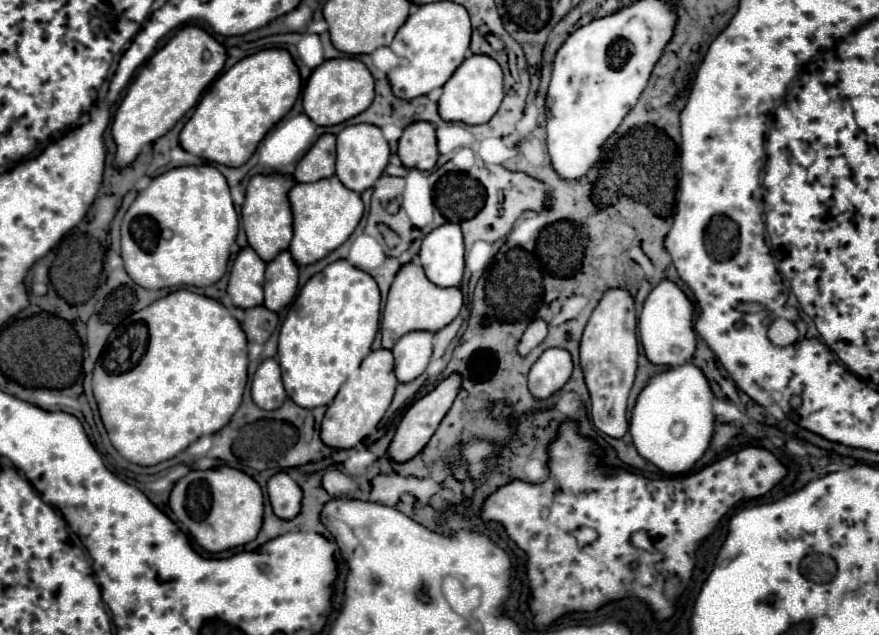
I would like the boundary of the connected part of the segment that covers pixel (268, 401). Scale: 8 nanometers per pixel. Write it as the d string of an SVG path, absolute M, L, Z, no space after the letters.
M266 359L258 365L254 381L252 381L252 399L260 409L278 409L284 399L286 391L282 387L280 365L276 359Z

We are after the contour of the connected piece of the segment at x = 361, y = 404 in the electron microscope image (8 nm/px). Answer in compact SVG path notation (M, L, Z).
M376 349L372 351L360 365L358 377L348 379L334 401L328 405L328 411L322 421L322 441L330 447L338 449L350 449L356 443L360 443L384 417L386 409L390 407L390 401L394 397L394 389L398 385L398 379L394 375L394 355L390 349Z

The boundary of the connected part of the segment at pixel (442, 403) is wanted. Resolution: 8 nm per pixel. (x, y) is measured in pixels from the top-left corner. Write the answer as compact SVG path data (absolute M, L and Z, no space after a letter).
M452 373L452 375L448 375L446 379L442 379L442 381L436 385L434 391L430 391L426 397L422 397L420 401L416 401L416 403L406 411L406 415L402 417L402 421L400 421L400 425L398 425L398 429L396 429L396 435L394 435L392 443L390 443L390 449L388 449L388 453L390 453L390 457L392 457L394 461L398 461L398 463L408 461L410 457L414 457L416 453L420 453L420 451L424 449L424 445L430 441L430 437L434 435L434 431L436 431L436 427L440 425L440 421L444 419L444 415L446 415L448 409L452 407L454 399L456 399L456 395L458 395L460 385L462 385L462 377L458 377L458 373Z

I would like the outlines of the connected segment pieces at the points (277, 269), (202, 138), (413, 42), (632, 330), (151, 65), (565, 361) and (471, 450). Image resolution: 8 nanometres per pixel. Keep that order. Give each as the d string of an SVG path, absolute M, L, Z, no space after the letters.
M290 251L278 253L266 267L264 283L264 305L270 311L280 311L286 307L298 291L298 265Z
M272 47L244 57L206 89L180 133L182 149L226 167L244 165L262 137L292 109L300 87L300 71L286 49Z
M452 1L420 5L418 11L412 13L398 29L390 45L390 49L406 61L406 65L398 65L388 73L394 95L402 99L414 99L428 95L436 87L442 87L460 67L460 63L473 54L470 50L471 34L471 20L462 5Z
M610 287L592 311L580 343L580 363L592 399L592 423L610 437L622 437L628 431L626 401L634 383L636 357L638 339L634 299L630 291L622 287Z
M182 27L160 51L156 51L132 81L112 121L112 137L118 145L116 165L124 167L136 159L144 145L166 135L176 121L190 111L202 91L218 77L226 63L226 49L202 27Z
M550 347L532 365L528 375L528 387L534 397L546 399L570 379L570 373L572 373L570 353L560 347Z
M470 441L468 445L462 447L462 457L468 463L468 471L472 477L480 477L484 469L484 459L494 453L492 443L486 441Z

